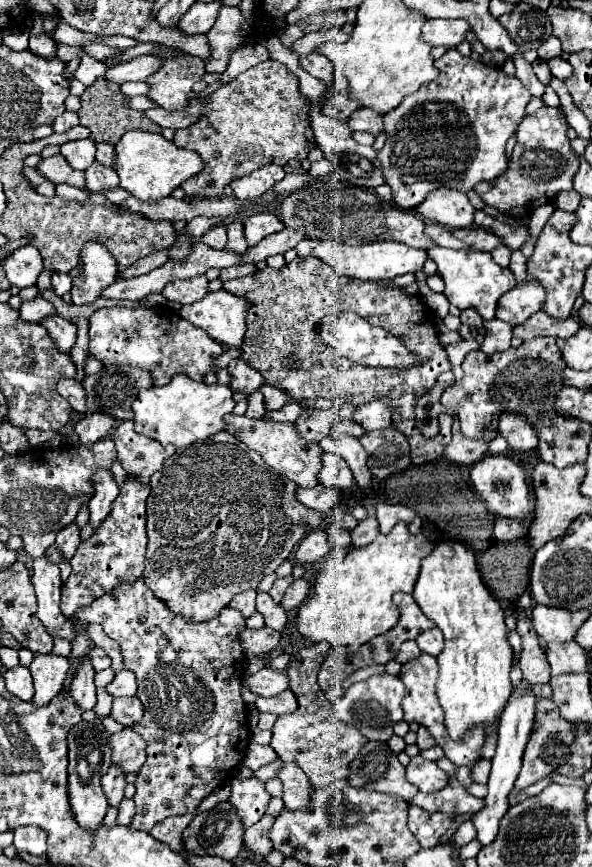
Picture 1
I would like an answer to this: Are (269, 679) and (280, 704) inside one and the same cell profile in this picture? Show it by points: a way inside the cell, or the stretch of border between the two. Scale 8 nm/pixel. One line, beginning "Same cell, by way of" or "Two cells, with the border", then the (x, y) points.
Two cells, with the border (257, 697), (277, 696), (278, 694), (284, 692), (284, 690), (289, 689)

